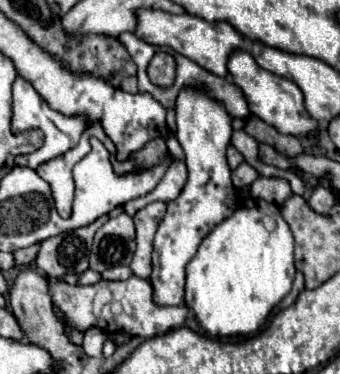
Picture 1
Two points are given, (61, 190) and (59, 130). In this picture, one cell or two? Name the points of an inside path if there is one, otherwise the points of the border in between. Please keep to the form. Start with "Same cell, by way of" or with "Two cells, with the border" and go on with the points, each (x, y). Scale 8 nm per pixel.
Two cells, with the border (36, 169), (40, 167), (40, 164), (52, 160), (56, 156), (63, 156), (64, 152), (68, 152), (68, 150), (77, 146), (89, 123)

